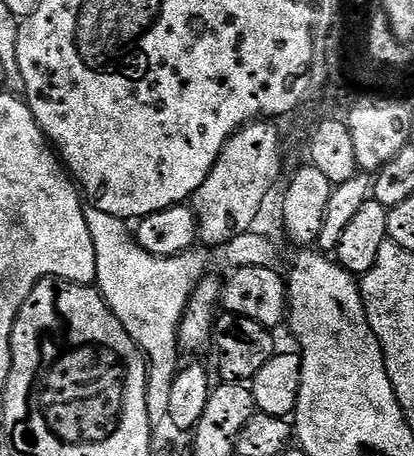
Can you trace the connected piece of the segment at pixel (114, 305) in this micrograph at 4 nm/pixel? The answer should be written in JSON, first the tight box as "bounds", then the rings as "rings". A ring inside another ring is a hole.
{"bounds":[85,207,206,422],"rings":[[[93,207],[86,209],[85,221],[88,223],[88,229],[96,247],[96,275],[98,276],[96,288],[106,301],[106,305],[116,315],[116,319],[124,327],[124,331],[128,331],[128,335],[142,350],[142,356],[148,362],[146,374],[148,415],[151,422],[165,422],[170,416],[168,402],[172,396],[172,383],[180,368],[178,329],[182,326],[182,317],[186,314],[190,297],[197,289],[199,281],[203,280],[202,268],[205,267],[206,261],[198,254],[198,251],[178,253],[175,257],[152,255],[139,243],[137,236],[132,232],[131,226],[127,222],[116,215],[108,215],[105,211]]]}

